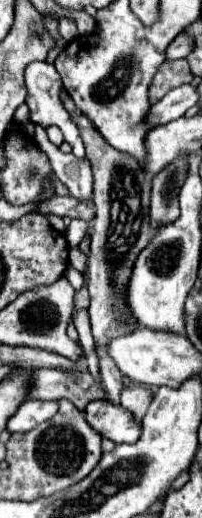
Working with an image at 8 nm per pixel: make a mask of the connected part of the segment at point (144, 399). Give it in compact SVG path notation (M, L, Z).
M124 388L122 390L122 406L132 412L136 422L142 422L148 406L152 402L152 392L148 388Z

